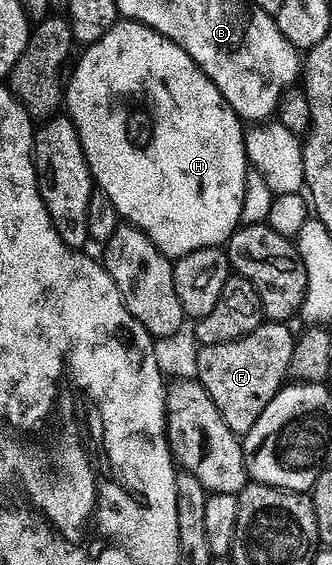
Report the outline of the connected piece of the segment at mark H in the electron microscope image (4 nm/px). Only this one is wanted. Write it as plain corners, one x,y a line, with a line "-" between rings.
118,21
97,43
87,44
81,51
84,52
81,53
72,76
69,79
67,76
66,79
66,114
76,126
76,132
80,134
80,143
84,146
84,156
95,186
104,191
106,197
110,197
110,201
114,201
114,209
119,213
121,220
146,233
150,242
164,255
179,257
194,249
227,244
230,236
241,226
244,175
250,167
245,156
246,131
244,127
240,128
240,116
224,100
222,93
218,93
218,89
209,81
206,73
202,73
200,66
177,43
144,23

